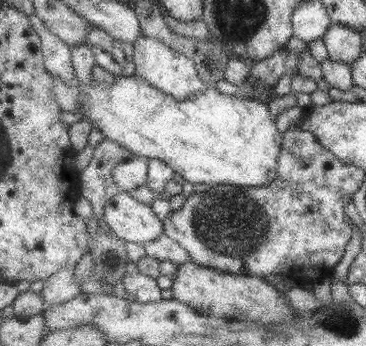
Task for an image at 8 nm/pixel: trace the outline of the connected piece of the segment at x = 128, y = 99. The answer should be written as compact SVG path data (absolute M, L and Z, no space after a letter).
M57 75L53 79L54 99L65 114L82 112L82 119L86 118L93 127L98 128L104 139L122 145L137 157L165 161L183 180L209 186L227 183L256 187L272 183L280 173L278 158L282 153L284 133L277 130L275 116L270 106L264 102L239 95L221 94L214 86L180 101L137 75L116 75L116 81L108 85L96 81L83 85L77 78L72 83L67 83Z

